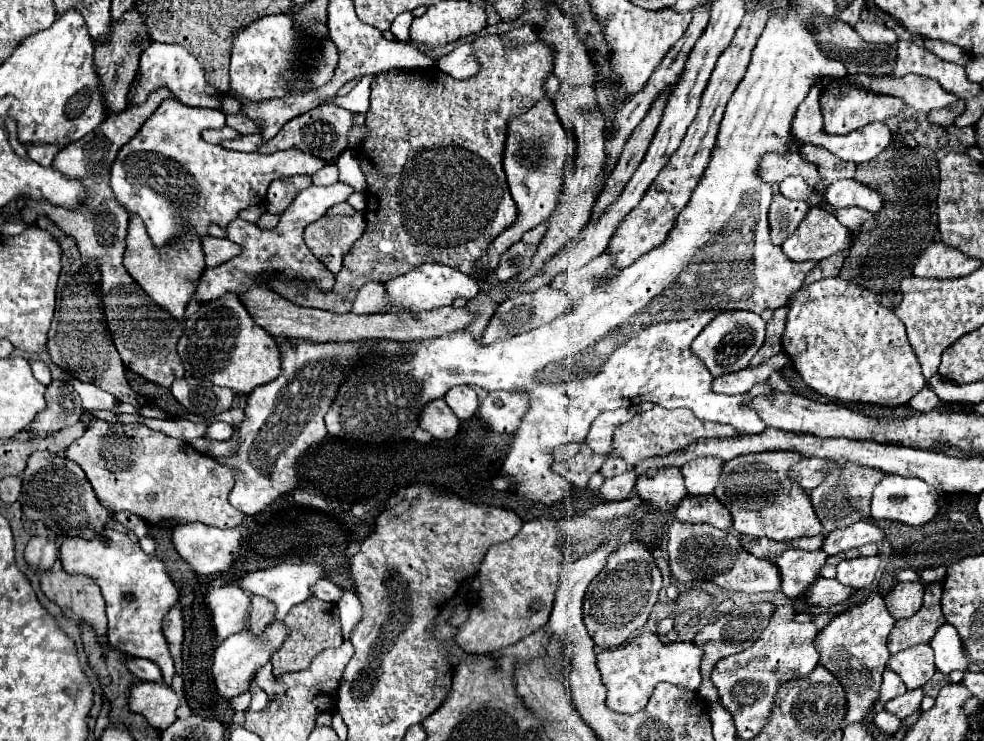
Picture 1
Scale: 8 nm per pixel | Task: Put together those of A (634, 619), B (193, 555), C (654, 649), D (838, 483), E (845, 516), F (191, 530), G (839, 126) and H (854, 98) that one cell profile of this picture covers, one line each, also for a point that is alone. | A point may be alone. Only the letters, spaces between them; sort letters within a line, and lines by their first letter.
A
B F
C
D E
G H

